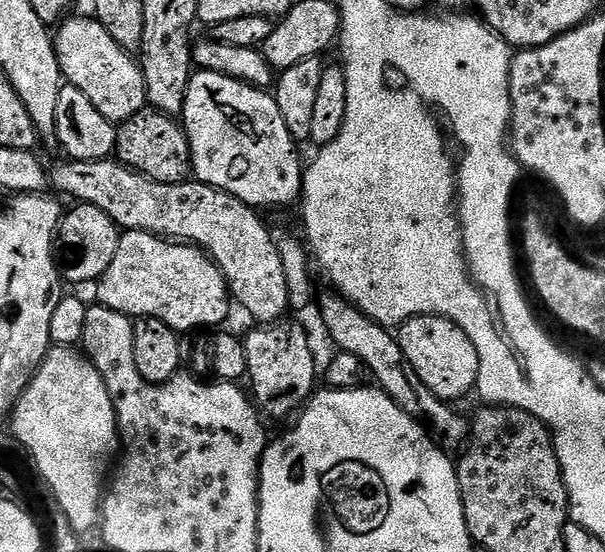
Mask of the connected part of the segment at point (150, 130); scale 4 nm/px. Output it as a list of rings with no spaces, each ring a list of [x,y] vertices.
[[[147,109],[121,123],[114,155],[117,162],[157,183],[184,183],[192,175],[186,132],[177,118],[163,115],[161,111]]]

